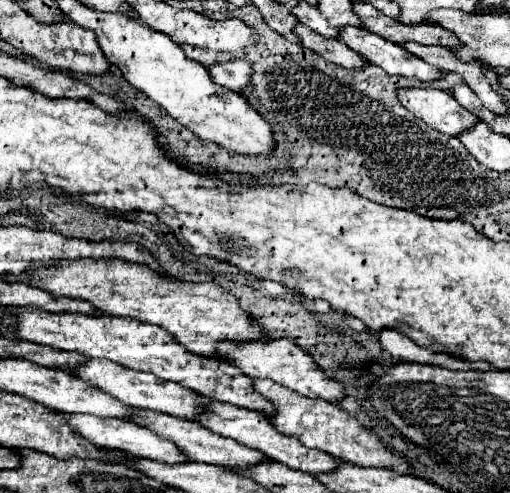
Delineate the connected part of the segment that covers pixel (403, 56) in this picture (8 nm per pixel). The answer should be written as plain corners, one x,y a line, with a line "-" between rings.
346,26
342,28
338,38
348,48
358,52
366,62
380,66
388,74
400,74
408,78
414,76
418,80
434,80
442,76
442,72
434,66
362,26

